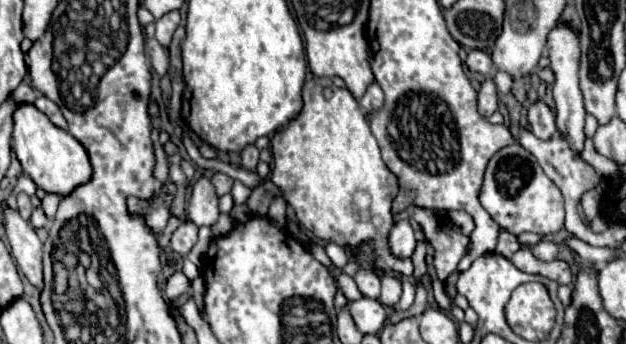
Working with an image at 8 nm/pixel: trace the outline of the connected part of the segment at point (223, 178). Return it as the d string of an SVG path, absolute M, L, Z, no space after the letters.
M216 172L216 174L214 174L210 180L212 180L214 188L216 188L216 196L218 196L218 198L222 198L224 194L230 194L230 190L232 190L232 184L234 184L234 180L232 180L230 176Z

